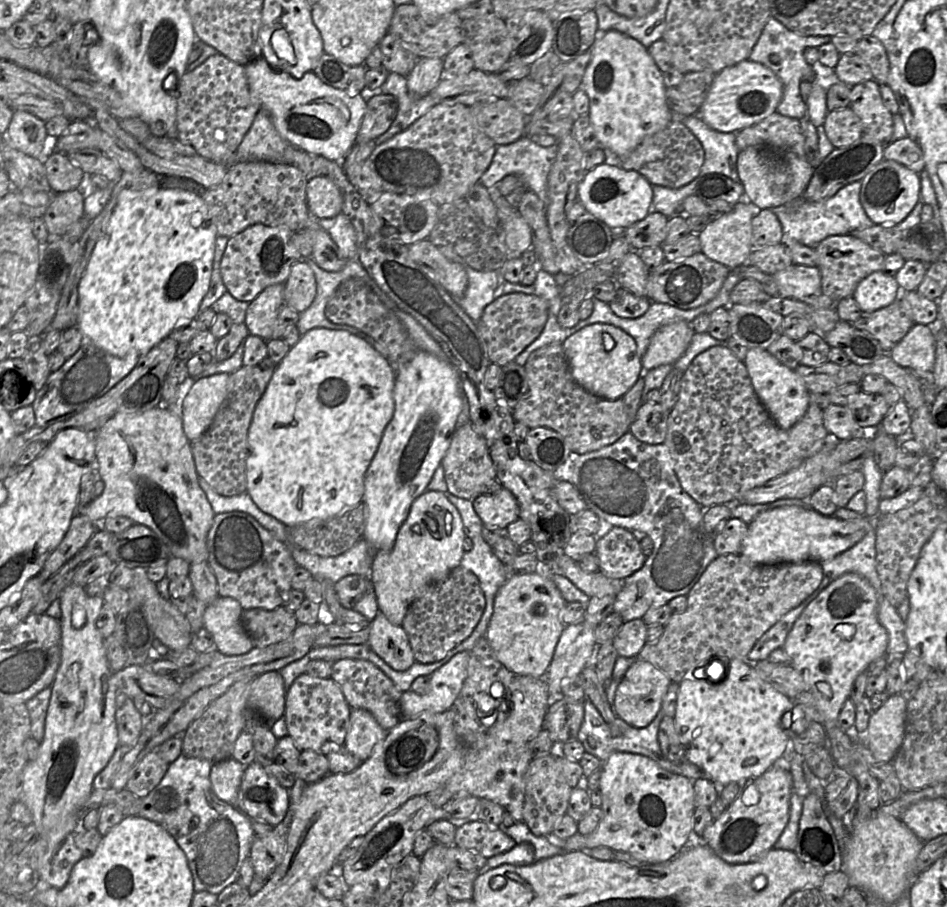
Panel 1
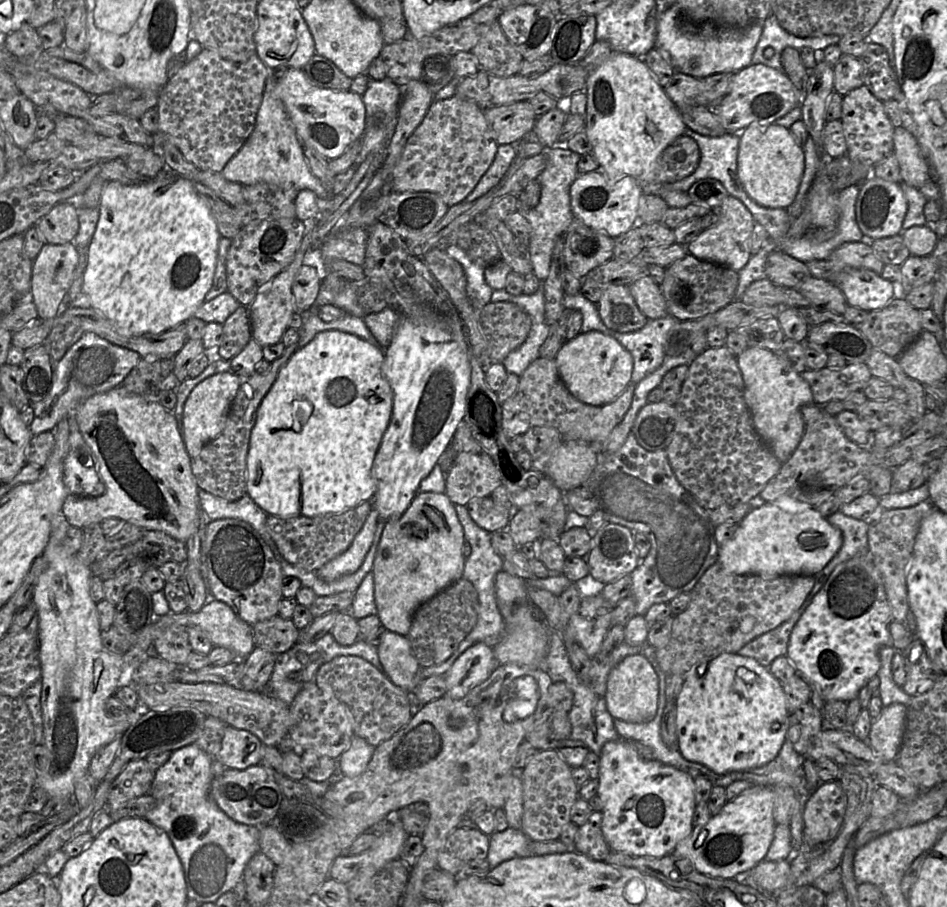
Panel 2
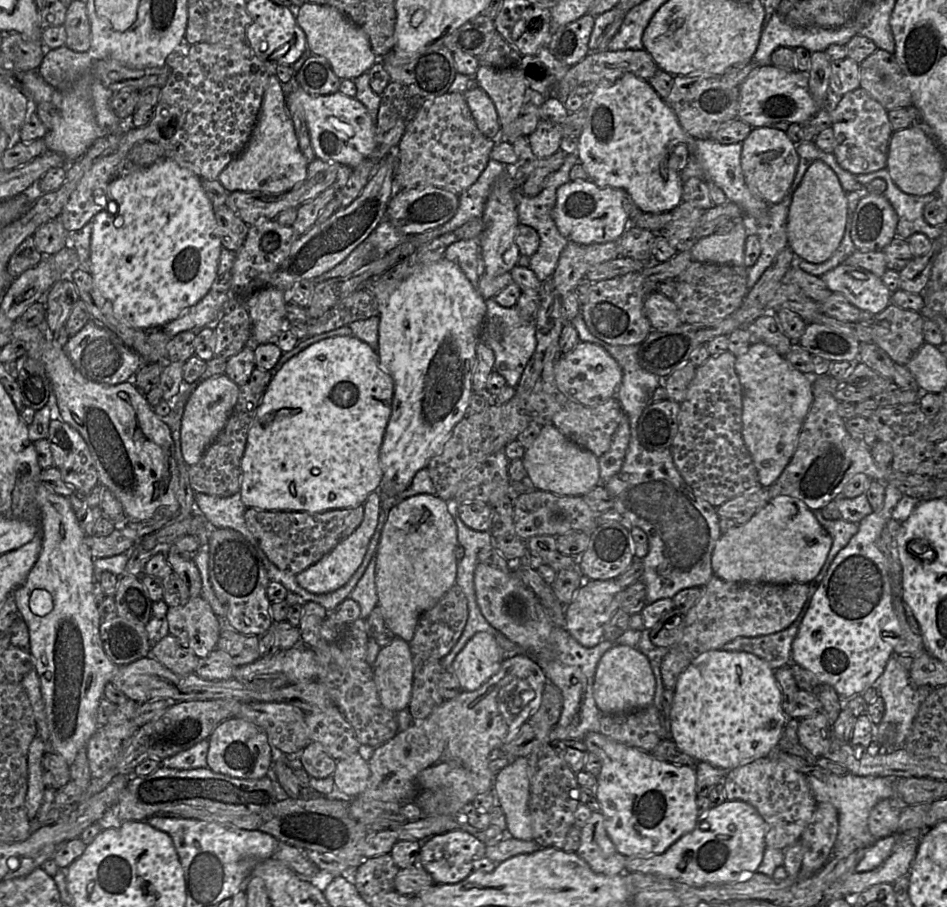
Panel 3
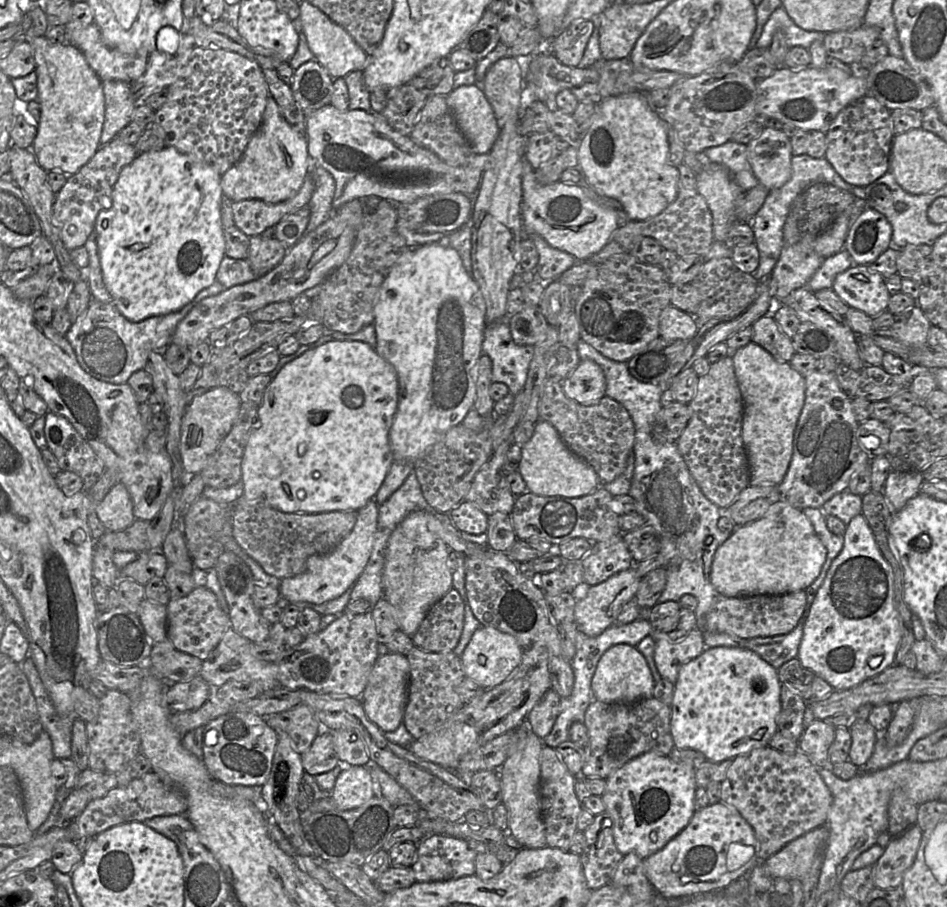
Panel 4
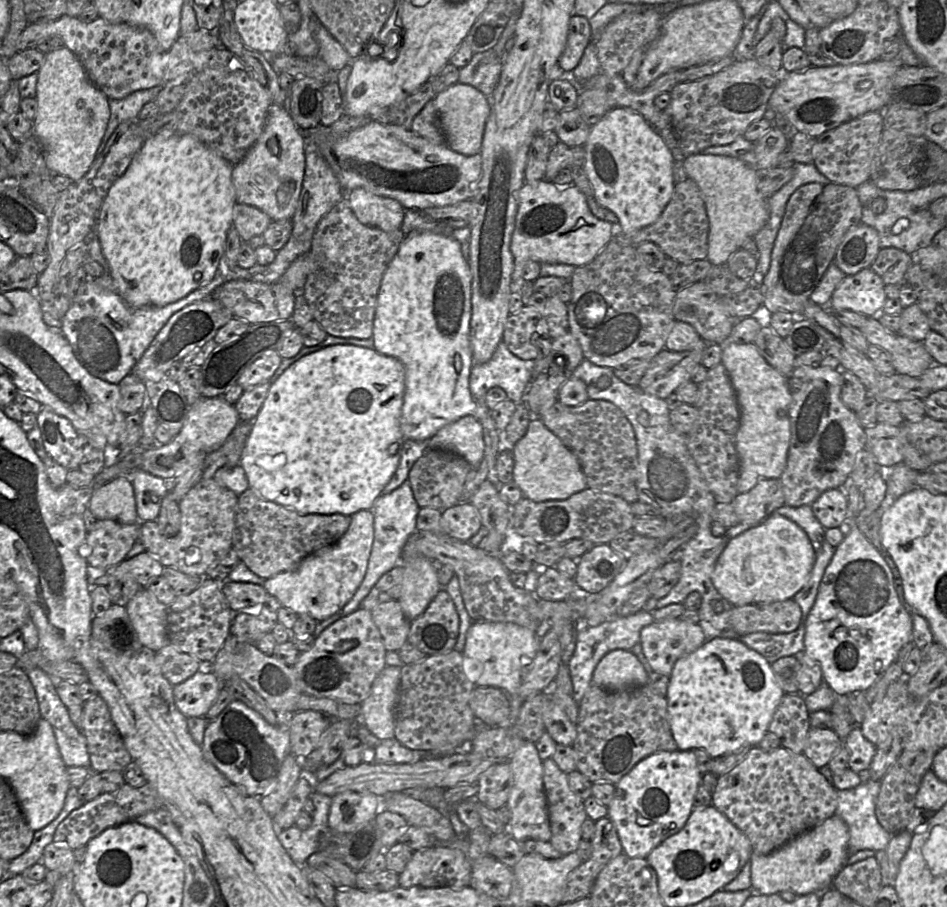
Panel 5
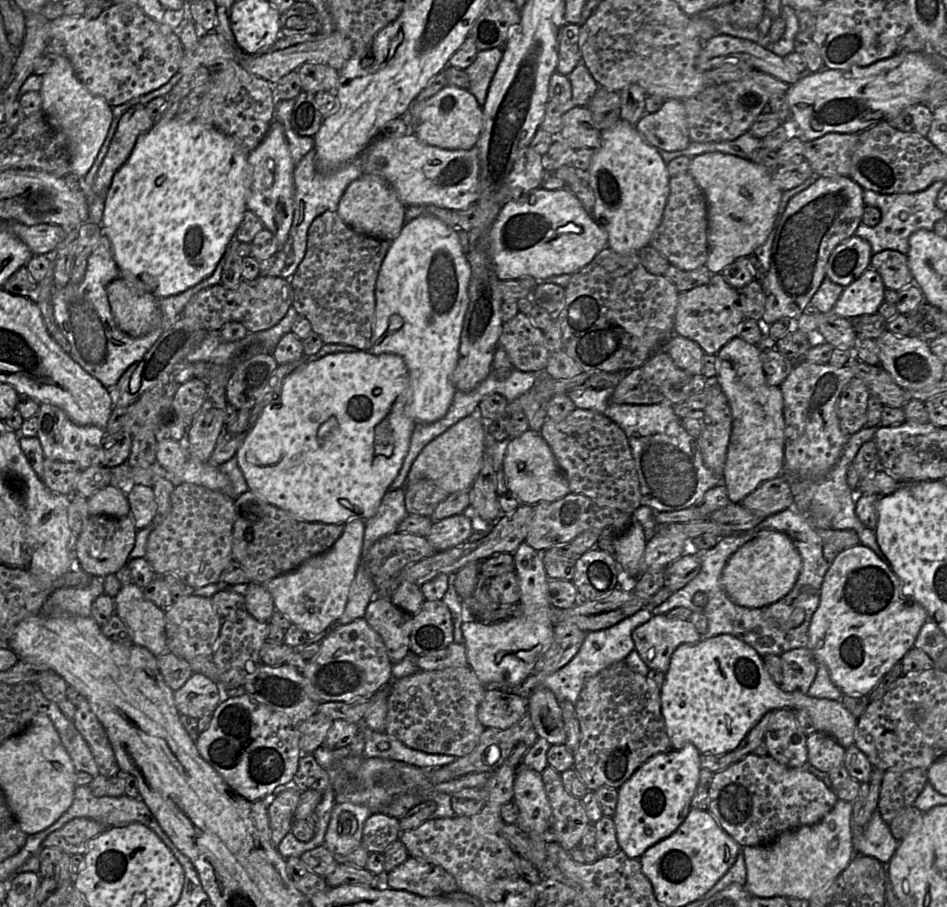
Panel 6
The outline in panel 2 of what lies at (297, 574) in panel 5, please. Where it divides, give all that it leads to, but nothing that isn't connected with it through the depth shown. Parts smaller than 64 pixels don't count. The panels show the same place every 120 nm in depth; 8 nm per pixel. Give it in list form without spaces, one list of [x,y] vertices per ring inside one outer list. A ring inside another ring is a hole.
[[[373,506],[363,527],[355,536],[349,548],[317,569],[315,571],[317,577],[325,582],[331,582],[357,571],[372,544],[378,521],[379,513]]]

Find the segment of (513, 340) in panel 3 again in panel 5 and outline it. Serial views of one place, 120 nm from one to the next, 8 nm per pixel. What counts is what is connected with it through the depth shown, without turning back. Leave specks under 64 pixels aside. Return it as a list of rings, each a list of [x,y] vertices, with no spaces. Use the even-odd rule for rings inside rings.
[[[501,341],[488,362],[473,365],[469,378],[470,392],[477,402],[484,402],[491,388],[500,387],[509,400],[523,403],[526,387],[533,377],[534,364],[533,360],[516,357]]]

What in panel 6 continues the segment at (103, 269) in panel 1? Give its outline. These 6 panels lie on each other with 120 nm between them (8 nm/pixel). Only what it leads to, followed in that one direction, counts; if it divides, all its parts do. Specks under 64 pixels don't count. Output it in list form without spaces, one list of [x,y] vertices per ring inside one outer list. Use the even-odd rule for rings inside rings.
[[[175,118],[168,121],[155,122],[152,128],[141,134],[135,143],[126,163],[115,173],[109,187],[102,219],[102,227],[113,247],[115,259],[120,269],[120,277],[138,278],[157,298],[179,294],[209,277],[224,255],[235,231],[243,217],[248,194],[247,156],[239,144],[231,137],[215,128],[194,119],[191,122],[179,122]]]

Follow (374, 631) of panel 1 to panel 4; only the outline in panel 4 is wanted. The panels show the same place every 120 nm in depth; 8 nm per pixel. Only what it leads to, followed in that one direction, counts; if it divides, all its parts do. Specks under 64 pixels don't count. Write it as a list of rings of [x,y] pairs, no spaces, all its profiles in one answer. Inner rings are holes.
[[[389,652],[376,660],[363,694],[361,703],[367,717],[383,732],[396,730],[403,721],[407,702],[409,662],[407,656]]]

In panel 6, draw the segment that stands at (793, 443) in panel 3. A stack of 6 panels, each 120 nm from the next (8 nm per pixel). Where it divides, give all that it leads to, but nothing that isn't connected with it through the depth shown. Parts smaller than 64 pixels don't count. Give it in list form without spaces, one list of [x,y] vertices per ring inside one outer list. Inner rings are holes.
[[[738,336],[716,355],[718,373],[714,380],[725,394],[732,413],[723,483],[730,502],[741,503],[763,482],[780,476],[784,470],[784,401],[780,387],[766,383],[757,345],[749,344]]]

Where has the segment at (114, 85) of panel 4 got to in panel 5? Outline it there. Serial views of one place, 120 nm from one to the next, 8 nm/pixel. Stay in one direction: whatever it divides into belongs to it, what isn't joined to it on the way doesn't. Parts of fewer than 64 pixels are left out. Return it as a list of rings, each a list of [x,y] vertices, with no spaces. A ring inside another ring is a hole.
[[[158,85],[150,89],[135,91],[123,99],[108,99],[110,118],[96,156],[102,153],[118,125],[125,121],[137,120],[142,107],[146,103],[154,101],[162,88],[163,86]]]

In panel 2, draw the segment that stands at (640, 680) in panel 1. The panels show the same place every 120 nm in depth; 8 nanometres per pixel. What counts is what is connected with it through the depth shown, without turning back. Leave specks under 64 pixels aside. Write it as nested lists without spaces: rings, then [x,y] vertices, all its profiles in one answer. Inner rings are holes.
[[[638,653],[626,656],[610,671],[605,694],[607,710],[614,719],[631,723],[651,721],[657,712],[659,679],[647,658]]]

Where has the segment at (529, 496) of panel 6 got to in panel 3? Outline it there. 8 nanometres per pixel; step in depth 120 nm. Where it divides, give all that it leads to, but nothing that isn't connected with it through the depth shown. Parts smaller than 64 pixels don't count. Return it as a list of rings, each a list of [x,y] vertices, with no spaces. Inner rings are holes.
[[[554,425],[543,426],[534,443],[525,451],[523,465],[532,488],[559,496],[584,496],[601,484],[598,458],[565,437]]]

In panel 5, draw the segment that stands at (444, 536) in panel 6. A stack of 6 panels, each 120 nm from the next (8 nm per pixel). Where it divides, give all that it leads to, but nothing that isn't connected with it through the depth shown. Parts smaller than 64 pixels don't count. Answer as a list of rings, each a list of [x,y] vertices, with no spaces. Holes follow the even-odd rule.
[[[464,501],[442,512],[441,526],[446,535],[467,542],[482,523],[476,507],[470,501]]]

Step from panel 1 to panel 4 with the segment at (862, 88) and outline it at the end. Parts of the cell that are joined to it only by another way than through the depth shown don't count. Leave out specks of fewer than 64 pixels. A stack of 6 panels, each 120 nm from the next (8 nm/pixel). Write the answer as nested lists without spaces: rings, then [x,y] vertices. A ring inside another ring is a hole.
[[[866,94],[842,109],[826,132],[824,158],[844,181],[852,186],[866,186],[889,171],[889,155],[895,136],[890,110]]]

